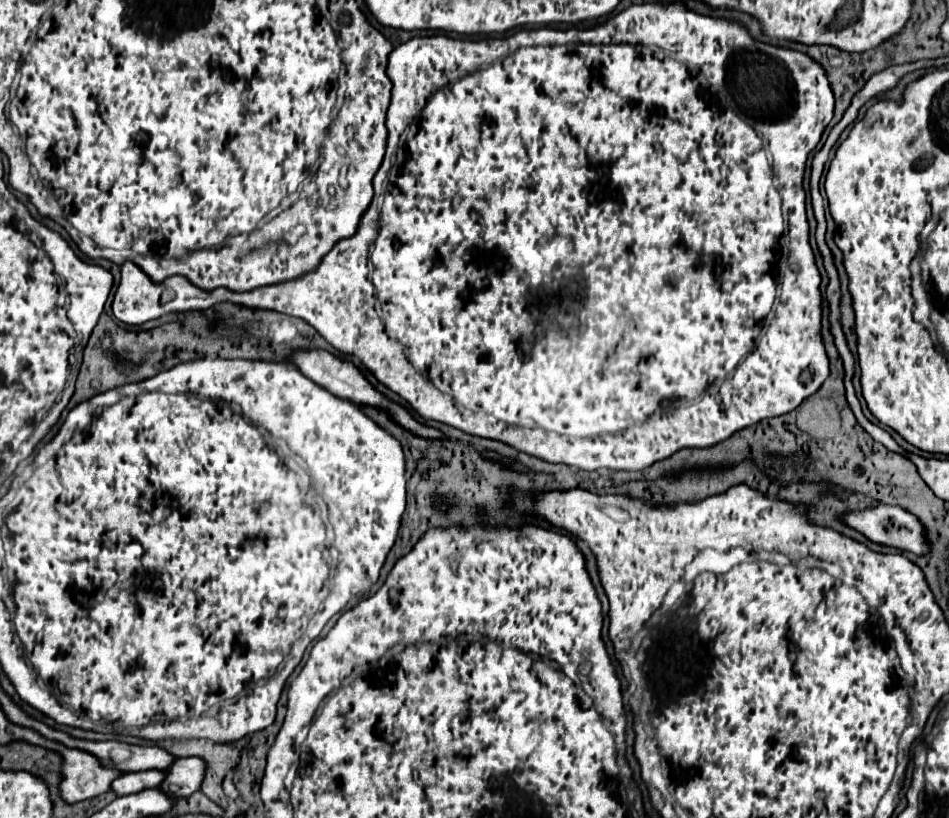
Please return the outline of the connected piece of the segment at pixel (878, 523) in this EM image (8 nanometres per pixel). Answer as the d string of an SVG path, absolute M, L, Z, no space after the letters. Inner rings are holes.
M878 504L874 508L850 510L842 514L842 522L876 544L914 554L922 554L922 550L926 550L926 542L922 542L924 530L918 526L918 518L898 506Z

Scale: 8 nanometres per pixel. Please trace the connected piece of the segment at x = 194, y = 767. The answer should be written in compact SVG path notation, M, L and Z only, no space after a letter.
M178 758L164 770L160 790L170 798L186 798L200 790L202 784L202 760L200 758Z

